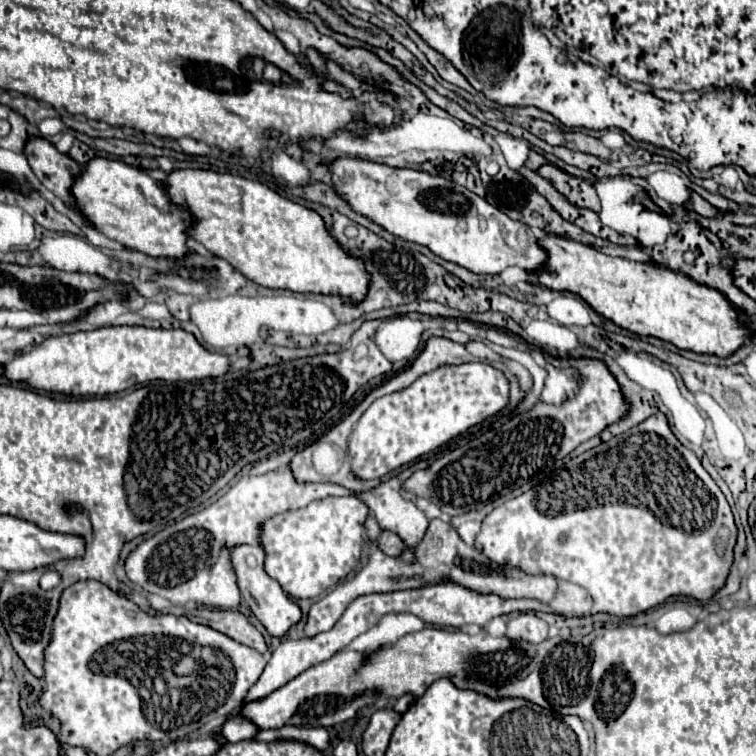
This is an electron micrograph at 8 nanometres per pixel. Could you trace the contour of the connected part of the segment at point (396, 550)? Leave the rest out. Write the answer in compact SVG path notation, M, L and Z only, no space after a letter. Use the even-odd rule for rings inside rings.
M383 530L379 538L379 548L388 556L395 557L403 552L405 544L401 542L401 538L397 538L397 534L389 534L389 530Z

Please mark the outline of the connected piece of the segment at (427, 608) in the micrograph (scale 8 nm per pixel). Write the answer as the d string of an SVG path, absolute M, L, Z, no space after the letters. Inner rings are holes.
M445 580L445 582L439 582L439 584L429 584L429 586L423 586L423 588L417 588L417 590L397 590L397 592L385 592L385 594L359 596L357 600L353 600L347 606L347 610L343 612L339 622L329 632L321 632L317 636L317 640L301 640L299 642L301 646L285 646L285 638L281 638L281 644L271 654L271 658L269 658L261 678L249 690L245 700L249 702L249 700L265 698L267 694L277 690L279 686L283 686L289 680L293 680L295 676L299 676L309 666L315 666L315 664L331 658L333 654L337 654L355 636L367 632L367 628L375 626L385 614L391 614L391 612L411 612L411 614L419 616L427 624L461 628L465 624L479 624L479 626L483 626L483 624L487 624L495 616L503 616L503 614L511 614L511 612L527 612L527 610L551 612L551 608L547 604L539 602L539 600L527 600L527 598L509 600L509 598L499 598L497 594L487 594L485 596L485 594L477 594L477 592L465 588L465 586L459 586L459 584L451 582L451 580Z

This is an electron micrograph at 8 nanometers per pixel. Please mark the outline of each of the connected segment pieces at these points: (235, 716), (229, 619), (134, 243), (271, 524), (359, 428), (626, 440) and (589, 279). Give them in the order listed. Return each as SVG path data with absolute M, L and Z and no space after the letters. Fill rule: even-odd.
M239 710L233 712L225 726L223 726L223 736L229 740L229 742L241 742L241 740L253 740L257 734L257 726L251 724L249 720L245 720Z
M199 608L199 610L195 610L195 622L207 624L207 626L227 634L229 638L241 642L241 644L245 644L249 648L255 648L261 654L267 652L267 644L265 644L263 634L255 626L251 626L249 620L237 610Z
M99 156L91 158L87 164L83 164L81 174L75 178L71 194L81 216L91 222L95 230L127 248L155 258L183 258L189 252L185 240L191 216L187 210L173 206L157 180L125 162Z
M355 496L313 500L299 510L287 510L261 524L261 548L265 550L265 572L275 578L283 592L293 598L315 598L343 580L361 560L365 520L369 508Z
M467 362L461 366L441 366L423 374L405 390L379 398L363 412L349 438L351 468L359 478L381 478L491 418L507 404L509 380L491 364Z
M657 412L611 442L567 460L567 466L557 474L561 474L561 490L565 490L563 506L557 506L561 500L557 496L553 500L553 492L549 504L547 486L551 484L539 486L541 512L535 506L535 490L507 500L483 520L475 548L489 560L519 568L525 574L549 574L581 584L593 600L591 612L615 616L635 616L675 596L707 600L723 586L733 556L731 548L725 548L723 556L717 554L715 540L723 526L731 534L735 532L731 508L699 458L673 436L665 414ZM655 484L669 486L669 492L665 488L659 494L653 492ZM641 494L645 494L645 504L641 504L645 508L633 504ZM577 502L581 506L605 502L605 506L579 508ZM661 522L669 522L669 526Z
M561 236L541 238L539 244L549 254L547 266L537 272L539 284L581 296L595 312L633 334L655 336L681 350L713 354L719 358L731 356L755 336L753 330L741 322L741 310L737 306L733 306L719 290L701 286L687 274L663 266L613 258L593 246Z

